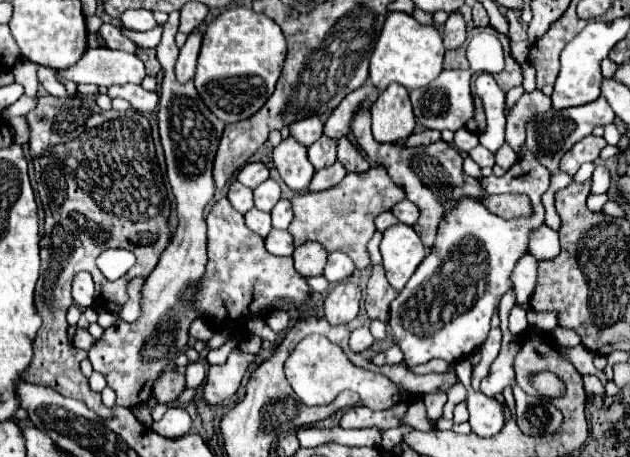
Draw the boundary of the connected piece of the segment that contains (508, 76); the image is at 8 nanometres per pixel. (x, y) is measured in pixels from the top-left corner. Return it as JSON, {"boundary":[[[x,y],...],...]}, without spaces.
{"boundary":[[[496,33],[496,37],[498,37],[498,41],[504,45],[506,67],[504,67],[500,73],[496,73],[494,79],[496,79],[496,83],[500,83],[500,87],[502,87],[504,91],[508,91],[508,89],[512,89],[512,87],[516,87],[516,85],[522,83],[522,73],[520,73],[520,65],[518,65],[518,63],[512,59],[512,55],[510,55],[510,47],[508,47],[510,39],[508,39],[506,35],[500,35],[500,33]]]}

